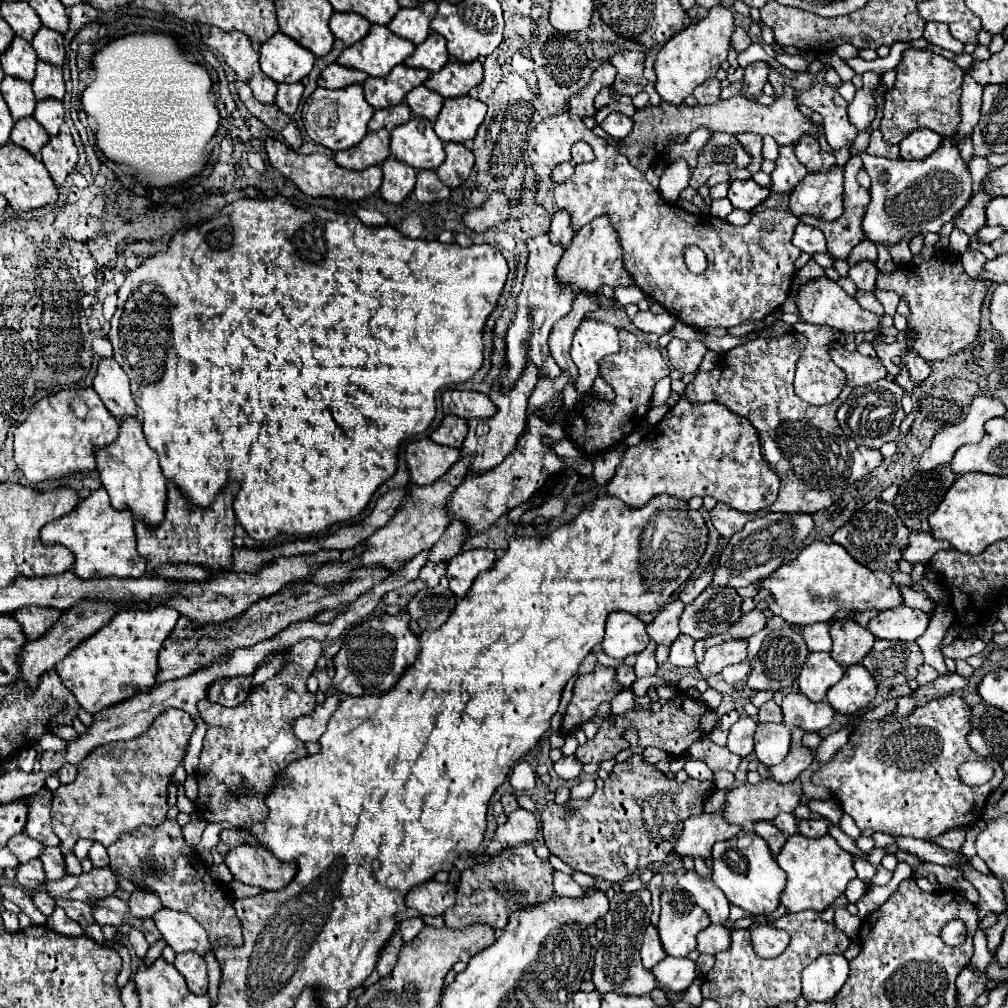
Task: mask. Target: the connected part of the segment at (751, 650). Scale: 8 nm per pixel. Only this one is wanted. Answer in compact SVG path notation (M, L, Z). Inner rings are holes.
M766 629L757 632L753 636L750 636L747 639L748 643L748 659L751 660L757 655L757 652L761 649L763 640L770 634L770 632Z

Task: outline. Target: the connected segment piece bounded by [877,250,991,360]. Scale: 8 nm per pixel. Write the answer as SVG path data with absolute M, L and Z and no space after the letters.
M935 250L935 254L919 266L911 266L911 264L909 266L897 266L895 272L877 276L877 288L879 290L893 290L909 302L911 314L909 314L907 322L917 332L917 338L909 346L925 360L945 360L945 358L961 352L967 344L971 344L977 338L981 304L983 304L983 298L985 298L989 286L991 286L991 282L987 282L987 280L973 280L963 270L959 254L955 254L951 250Z

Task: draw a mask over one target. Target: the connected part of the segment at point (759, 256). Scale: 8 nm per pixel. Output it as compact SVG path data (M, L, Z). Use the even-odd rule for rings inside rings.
M573 114L543 120L531 132L527 152L535 170L535 202L551 214L569 210L573 230L607 214L619 232L627 272L649 298L659 302L669 314L675 314L677 320L695 328L731 328L761 320L787 300L795 274L793 264L801 252L791 244L799 218L789 210L765 208L763 212L755 212L745 226L733 226L709 214L689 214L677 204L667 204L615 146L595 136ZM577 140L587 140L597 158L589 164L575 164L575 172L565 182L553 182L553 166L571 162L571 146ZM765 218L773 218L775 224L773 220L766 222ZM691 244L707 254L707 270L699 276L691 274L683 262L683 248Z

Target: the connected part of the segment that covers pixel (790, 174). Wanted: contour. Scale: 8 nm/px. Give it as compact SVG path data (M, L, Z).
M779 146L777 168L771 174L771 190L777 194L789 194L795 184L799 184L807 175L807 168L801 166L801 162L793 156L793 148L795 146Z

